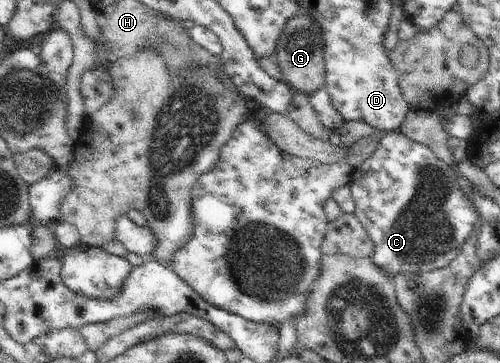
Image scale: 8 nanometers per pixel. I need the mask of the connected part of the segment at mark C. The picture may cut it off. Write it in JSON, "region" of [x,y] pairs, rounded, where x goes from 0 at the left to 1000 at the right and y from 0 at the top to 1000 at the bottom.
{"region":[[[798,355],[764,377],[750,421],[712,460],[690,523],[708,548],[706,587],[748,667],[740,719],[780,763],[798,752],[852,752],[896,730],[920,697],[944,636],[960,634],[964,614],[952,567],[924,532],[904,457],[878,438],[852,399],[812,377]]]}

